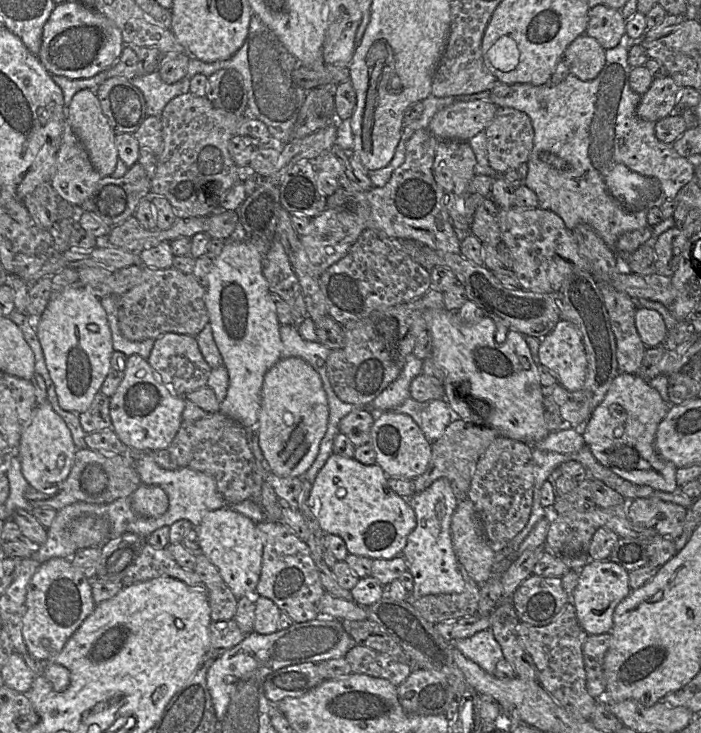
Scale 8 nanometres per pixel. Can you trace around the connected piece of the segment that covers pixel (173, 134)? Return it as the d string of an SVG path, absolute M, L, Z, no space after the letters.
M186 92L170 100L161 115L163 151L157 157L156 172L151 180L151 194L165 197L178 219L209 216L221 211L220 203L237 183L238 166L229 152L229 142L236 135L241 117L215 108L206 96Z

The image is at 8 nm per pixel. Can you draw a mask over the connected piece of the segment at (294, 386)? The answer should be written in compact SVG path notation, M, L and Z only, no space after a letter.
M299 357L281 358L265 374L258 438L268 468L280 477L303 477L317 457L326 432L329 405L317 371Z

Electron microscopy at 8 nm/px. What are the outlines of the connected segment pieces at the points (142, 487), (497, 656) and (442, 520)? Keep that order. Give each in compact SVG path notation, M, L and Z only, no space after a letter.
M141 483L130 498L133 510L144 517L160 517L169 506L166 492L156 485Z
M490 627L470 637L451 639L448 642L492 675L494 675L497 662L504 657L501 646Z
M445 477L438 478L425 490L404 499L416 515L416 526L408 535L401 552L414 579L412 595L421 597L428 594L462 592L465 581L458 570L451 537L451 518L458 501L449 480Z

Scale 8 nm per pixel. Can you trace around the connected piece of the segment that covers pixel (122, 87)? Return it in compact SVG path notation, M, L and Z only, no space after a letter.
M109 77L95 90L116 134L136 132L147 117L143 93L124 77Z

